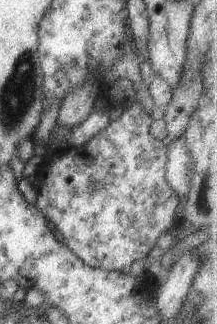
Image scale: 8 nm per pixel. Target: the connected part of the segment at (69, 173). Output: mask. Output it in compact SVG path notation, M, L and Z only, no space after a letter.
M134 99L128 109L123 110L123 113L118 119L110 121L102 131L98 131L98 133L96 133L94 137L90 137L86 143L82 143L80 146L64 145L64 147L49 151L42 156L40 169L36 171L36 179L34 179L31 184L31 187L36 192L34 206L40 213L44 211L42 215L44 219L46 219L47 225L50 226L52 230L58 231L58 233L62 235L62 239L64 239L64 245L89 267L99 268L105 271L121 271L128 267L128 265L134 263L134 261L144 261L158 240L158 237L160 237L162 233L168 232L176 217L180 216L179 209L181 208L181 200L176 196L176 193L170 189L165 179L165 164L167 161L166 143L158 141L158 139L154 139L154 137L150 135L149 128L152 121L151 113L144 112L143 108L140 107L137 102L137 99Z

